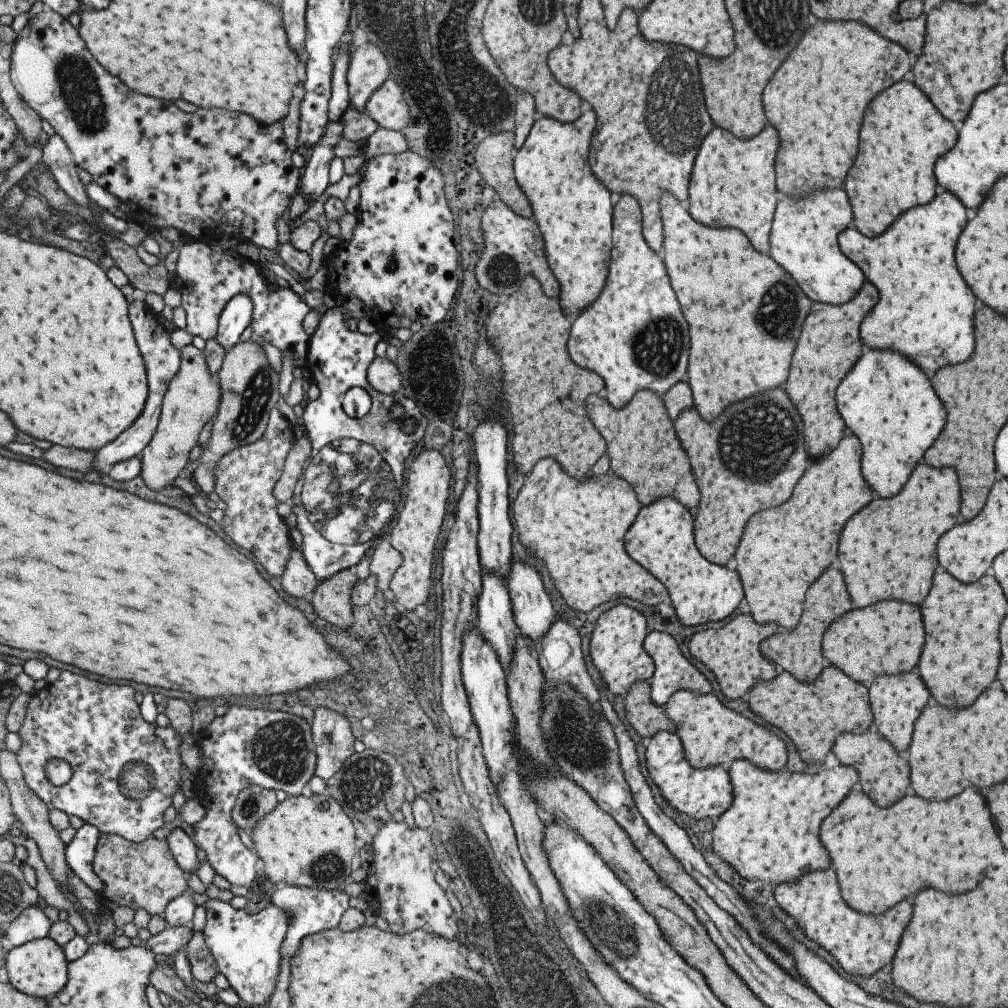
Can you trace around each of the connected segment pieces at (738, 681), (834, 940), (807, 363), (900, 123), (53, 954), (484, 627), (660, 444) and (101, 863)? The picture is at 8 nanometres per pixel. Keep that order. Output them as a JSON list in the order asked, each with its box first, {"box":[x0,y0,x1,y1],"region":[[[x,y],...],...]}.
[{"box":[688,614,775,699],"region":[[[733,614],[721,622],[721,628],[707,628],[695,632],[689,640],[688,650],[693,658],[697,658],[713,674],[717,687],[725,699],[741,699],[746,697],[753,684],[775,677],[774,665],[771,666],[759,648],[759,643],[775,632],[775,623],[757,624],[749,614]]]},{"box":[774,870,911,978],"region":[[[833,870],[808,872],[805,876],[801,876],[799,880],[790,883],[779,883],[774,889],[774,900],[777,906],[783,909],[783,912],[793,919],[801,932],[804,932],[809,940],[814,940],[821,948],[824,948],[845,972],[863,978],[870,977],[881,967],[891,964],[897,950],[897,942],[901,938],[901,932],[911,918],[911,906],[907,902],[899,902],[895,908],[887,910],[883,916],[869,916],[869,918],[859,916],[841,898]]]},{"box":[785,282,877,458],"region":[[[864,282],[849,302],[835,306],[813,304],[811,312],[807,314],[802,324],[799,342],[793,350],[785,392],[803,420],[803,434],[805,434],[803,448],[811,458],[823,456],[825,452],[833,450],[835,444],[847,432],[845,423],[837,412],[834,401],[835,389],[862,354],[863,344],[858,335],[858,326],[875,302],[877,302],[875,287],[869,282],[867,284]]]},{"box":[843,82,955,238],"region":[[[897,82],[867,106],[867,112],[863,116],[863,124],[859,130],[859,152],[857,158],[847,172],[847,178],[843,182],[843,190],[847,192],[851,210],[853,210],[853,228],[859,234],[873,238],[879,236],[903,210],[927,204],[935,196],[935,178],[933,178],[933,164],[935,160],[945,154],[955,144],[955,130],[953,124],[939,116],[939,112],[933,108],[933,104],[923,96],[913,83]]]},{"box":[4,937,67,1000],"region":[[[48,937],[31,940],[20,946],[8,946],[4,958],[8,984],[21,994],[45,1000],[53,997],[67,982],[66,964],[62,949]]]},{"box":[475,571,519,671],"region":[[[484,571],[481,574],[481,590],[475,604],[476,628],[485,642],[495,650],[503,671],[509,668],[513,658],[515,636],[519,635],[511,612],[511,602],[504,586],[504,579]]]},{"box":[584,390,699,510],"region":[[[639,390],[631,396],[631,400],[623,406],[623,408],[613,408],[602,394],[591,394],[587,396],[584,403],[589,420],[593,424],[595,430],[603,438],[606,443],[606,452],[609,457],[610,472],[619,478],[623,478],[641,506],[647,506],[661,498],[661,496],[669,496],[677,500],[679,504],[683,504],[685,508],[691,510],[699,503],[699,490],[695,486],[693,474],[691,474],[691,464],[685,456],[685,452],[681,449],[681,444],[675,435],[672,421],[668,418],[667,412],[662,404],[662,398],[653,394],[649,390]]]},{"box":[92,833,187,916],"region":[[[99,833],[92,870],[103,882],[100,892],[110,911],[116,907],[127,907],[134,912],[145,910],[150,916],[162,915],[167,904],[182,895],[187,887],[185,874],[173,860],[165,839],[156,840],[152,836],[135,843],[118,835]]]}]

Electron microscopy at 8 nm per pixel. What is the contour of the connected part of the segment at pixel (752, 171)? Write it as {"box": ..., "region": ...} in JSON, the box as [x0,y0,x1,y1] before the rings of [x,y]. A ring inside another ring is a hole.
{"box":[687,126,777,254],"region":[[[771,126],[763,128],[751,140],[737,140],[723,129],[713,128],[703,140],[691,170],[689,180],[689,198],[687,198],[687,212],[689,216],[711,228],[737,228],[741,230],[749,244],[765,254],[767,234],[771,226],[771,216],[777,202],[775,190],[775,174],[773,174],[773,158],[777,152],[777,134]]]}

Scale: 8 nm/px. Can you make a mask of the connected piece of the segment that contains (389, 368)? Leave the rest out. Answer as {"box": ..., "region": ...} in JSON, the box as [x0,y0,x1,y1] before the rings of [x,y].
{"box":[366,357,402,395],"region":[[[374,357],[366,369],[367,384],[383,395],[393,395],[402,387],[399,370],[393,362],[387,358]]]}

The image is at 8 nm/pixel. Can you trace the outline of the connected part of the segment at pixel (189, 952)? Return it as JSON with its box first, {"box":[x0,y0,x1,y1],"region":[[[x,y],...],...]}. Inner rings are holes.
{"box":[184,932,218,983],"region":[[[192,932],[184,949],[193,980],[201,983],[213,981],[218,972],[215,962],[213,962],[213,956],[209,954],[209,950],[203,942],[202,932]]]}

